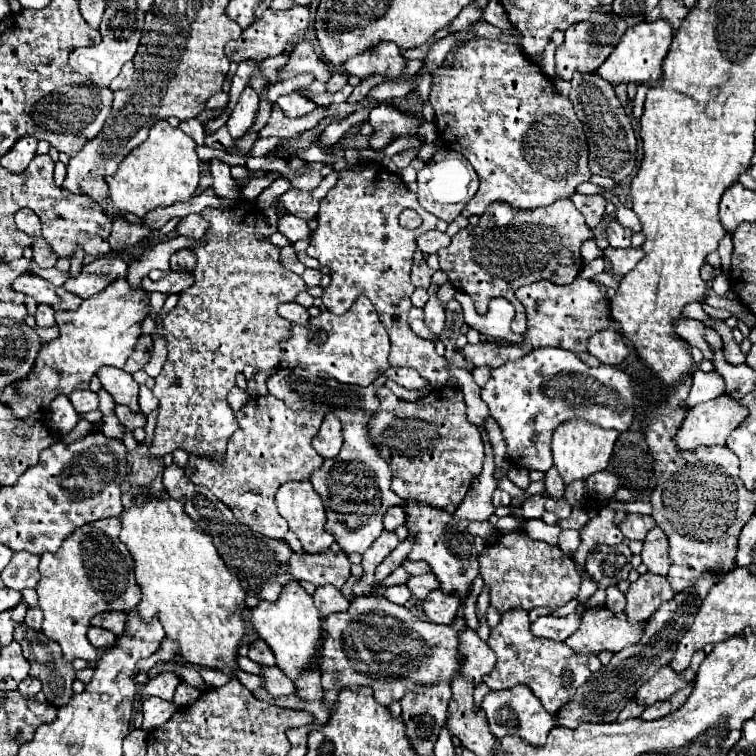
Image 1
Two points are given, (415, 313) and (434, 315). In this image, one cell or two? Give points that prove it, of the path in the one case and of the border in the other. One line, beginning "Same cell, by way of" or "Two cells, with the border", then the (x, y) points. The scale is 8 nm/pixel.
Two cells, with the border (423, 309), (425, 314), (426, 326), (429, 326), (430, 330), (433, 331), (433, 335), (436, 336)

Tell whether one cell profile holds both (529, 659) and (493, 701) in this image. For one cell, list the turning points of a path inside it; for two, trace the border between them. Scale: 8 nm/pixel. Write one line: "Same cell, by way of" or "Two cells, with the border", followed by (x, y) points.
Two cells, with the border (491, 691), (505, 690), (516, 684), (525, 684), (532, 690), (534, 696), (539, 698), (547, 713), (555, 717)

